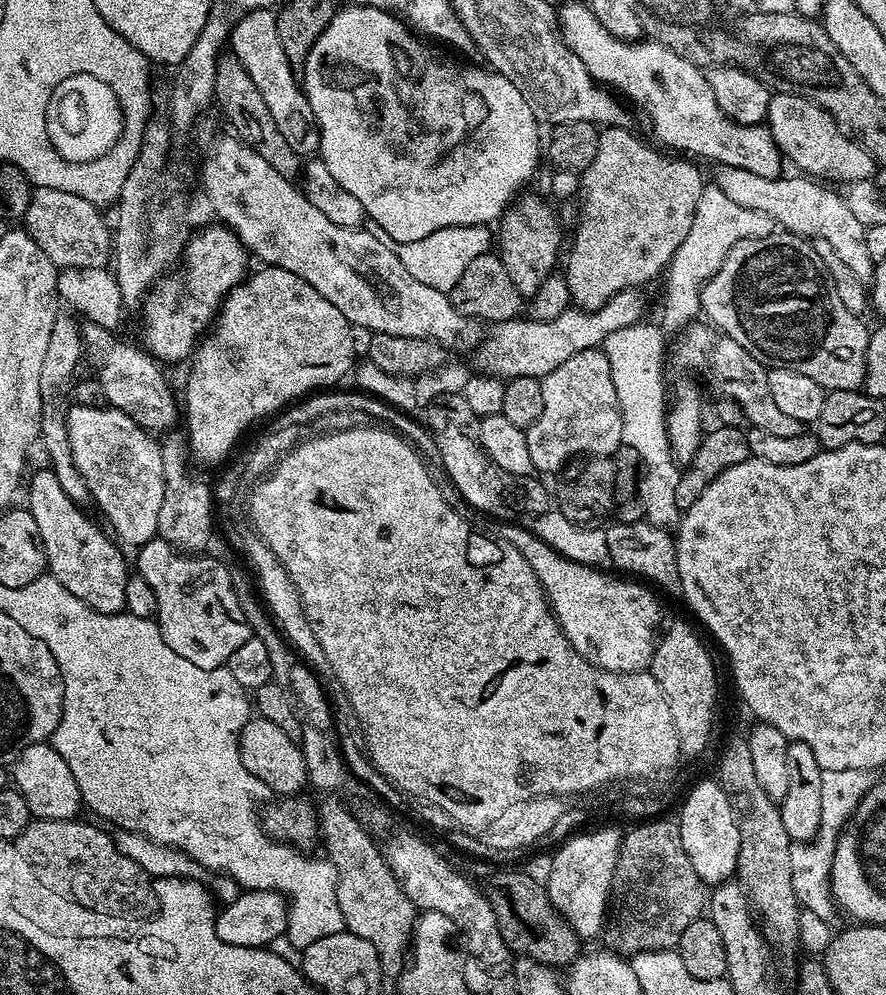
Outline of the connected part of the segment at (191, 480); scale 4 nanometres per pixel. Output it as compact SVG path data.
M180 433L163 441L160 447L163 470L163 496L161 509L158 510L159 539L173 544L186 554L198 554L212 538L214 532L214 492L211 485L194 478L188 468L190 453L187 439Z

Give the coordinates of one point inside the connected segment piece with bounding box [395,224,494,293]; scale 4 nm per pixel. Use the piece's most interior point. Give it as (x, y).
(438, 260)

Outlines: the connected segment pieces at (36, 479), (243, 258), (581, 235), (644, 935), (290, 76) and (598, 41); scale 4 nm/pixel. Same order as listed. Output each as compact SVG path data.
M44 466L41 472L34 473L32 481L29 484L27 481L26 492L27 488L26 507L30 514L34 514L34 522L38 522L38 534L42 538L44 559L50 575L62 582L74 598L86 602L88 608L102 614L125 611L130 564L120 553L121 545L115 539L110 540L94 521L88 520L84 513L87 511L81 505L66 498L66 490L62 490L51 467Z
M212 222L209 228L201 227L188 241L178 271L161 275L142 300L144 306L143 347L157 361L184 360L193 355L194 349L215 321L220 305L228 293L245 279L249 271L250 253L231 228Z
M624 126L605 127L598 138L594 162L590 162L579 177L580 225L576 228L572 253L568 256L568 270L563 275L569 286L571 303L575 307L585 308L587 312L606 306L606 302L622 290L639 289L639 284L654 279L659 272L661 275L667 269L678 246L682 246L686 234L690 234L690 225L694 223L694 214L698 210L698 198L702 198L702 190L706 186L699 166L691 164L696 162L680 154L669 154L659 147L651 148L628 130Z
M648 818L637 828L623 833L620 842L620 853L616 863L616 873L612 879L610 897L611 916L606 928L607 947L613 953L624 958L631 958L637 952L654 950L672 950L679 945L682 934L690 922L701 919L706 912L706 886L686 858L686 849L682 847L682 830L675 819Z
M253 8L241 16L244 17L237 24L235 21L230 28L230 50L236 55L238 62L246 66L246 74L250 74L254 86L258 86L282 138L286 138L286 142L301 158L315 157L320 150L320 127L298 79L297 69L290 58L286 58L286 50L282 50L276 12L270 8Z
M584 2L568 4L564 9L561 7L558 12L558 27L564 41L578 54L578 58L582 58L582 62L586 62L586 70L590 70L592 77L609 89L621 88L638 107L644 108L649 122L652 123L653 134L661 140L659 143L665 149L693 152L688 153L693 157L704 155L708 160L717 160L717 165L750 170L750 174L758 174L762 178L774 180L781 175L782 153L771 136L771 130L764 124L739 124L730 119L718 106L714 90L710 90L705 69L691 64L686 58L674 54L674 50L657 44L651 38L643 42L619 40L606 30L606 26L602 26L602 22L598 22L598 18L594 18L591 8Z

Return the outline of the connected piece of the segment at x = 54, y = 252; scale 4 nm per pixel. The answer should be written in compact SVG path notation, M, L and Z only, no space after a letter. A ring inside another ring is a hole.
M33 187L30 206L22 224L57 269L103 268L113 255L113 233L103 214L99 207L84 197L63 190Z

